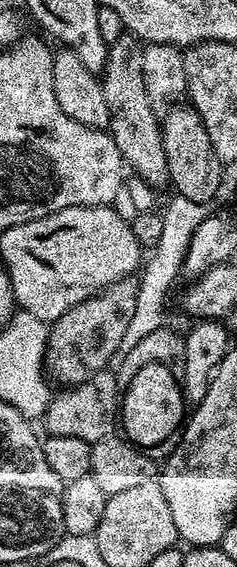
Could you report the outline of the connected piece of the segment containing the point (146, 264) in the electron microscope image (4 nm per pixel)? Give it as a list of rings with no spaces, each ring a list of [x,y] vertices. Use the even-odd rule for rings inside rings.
[[[173,195],[166,210],[163,209],[163,228],[161,241],[154,248],[149,249],[143,259],[137,284],[139,286],[137,301],[134,306],[133,317],[126,326],[126,333],[121,341],[121,349],[127,350],[138,346],[142,338],[146,338],[152,331],[163,327],[164,308],[174,279],[181,275],[184,269],[186,254],[189,252],[190,242],[193,240],[194,230],[198,228],[210,214],[207,205],[193,202],[190,198]]]

